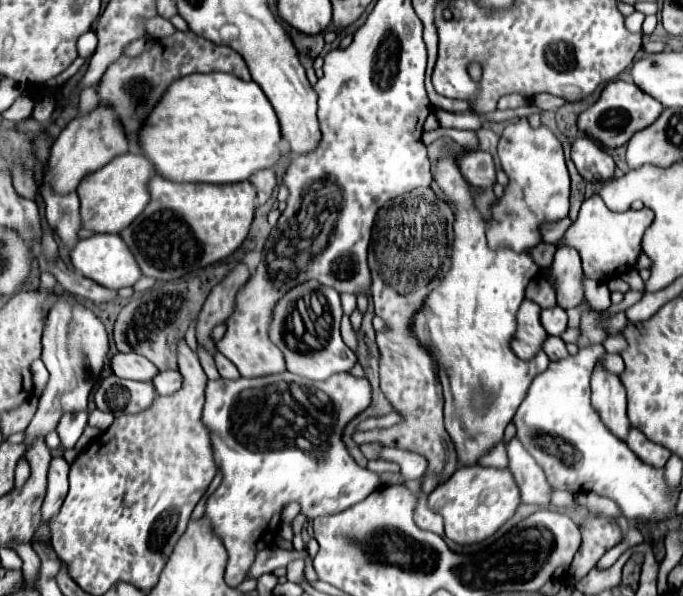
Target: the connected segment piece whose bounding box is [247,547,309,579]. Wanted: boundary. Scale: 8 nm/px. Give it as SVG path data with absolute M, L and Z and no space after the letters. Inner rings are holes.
M267 547L267 549L261 549L257 555L255 555L255 561L247 573L247 577L261 577L263 573L271 573L273 569L277 567L287 567L291 561L297 559L306 560L309 554L305 549L301 551L283 551L279 547Z

